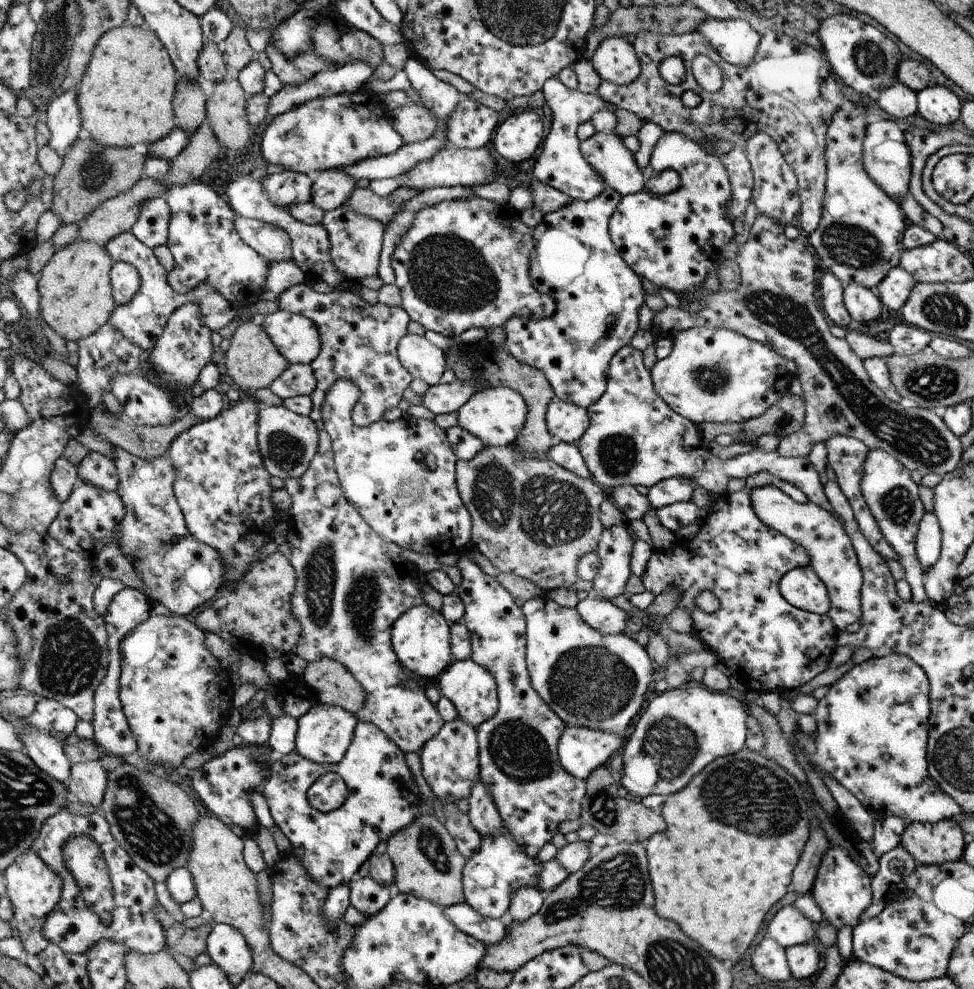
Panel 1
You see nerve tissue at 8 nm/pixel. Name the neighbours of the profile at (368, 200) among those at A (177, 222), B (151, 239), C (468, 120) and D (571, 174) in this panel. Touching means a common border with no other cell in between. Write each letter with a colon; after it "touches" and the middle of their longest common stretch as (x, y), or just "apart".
A: apart
B: apart
C: apart
D: apart

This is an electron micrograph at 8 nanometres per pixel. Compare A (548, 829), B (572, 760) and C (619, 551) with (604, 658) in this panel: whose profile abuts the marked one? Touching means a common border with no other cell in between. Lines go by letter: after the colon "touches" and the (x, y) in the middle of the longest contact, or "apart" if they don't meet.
A: touches (530, 673)
B: touches (595, 729)
C: apart

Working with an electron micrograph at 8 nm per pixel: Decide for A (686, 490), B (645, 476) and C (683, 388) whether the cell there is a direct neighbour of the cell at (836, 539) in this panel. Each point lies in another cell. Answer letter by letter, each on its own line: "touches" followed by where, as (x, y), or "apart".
A: apart
B: touches (823, 507)
C: apart

